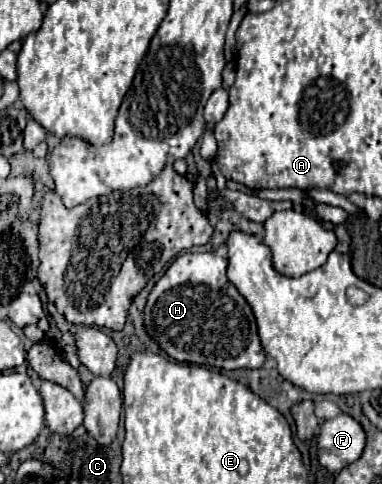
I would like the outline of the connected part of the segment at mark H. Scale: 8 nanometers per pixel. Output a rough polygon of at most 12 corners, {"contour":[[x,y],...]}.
{"contour":[[215,252],[181,254],[145,306],[175,360],[265,362],[251,306]]}

